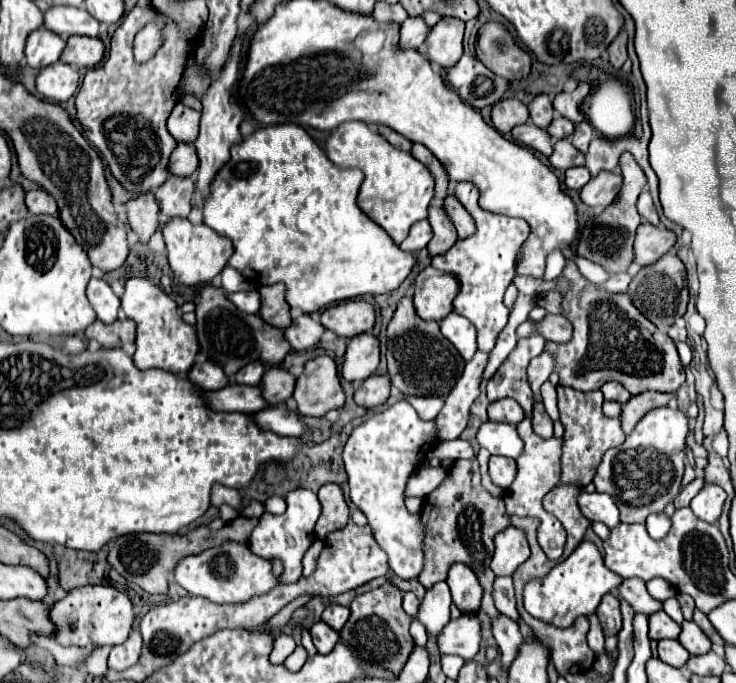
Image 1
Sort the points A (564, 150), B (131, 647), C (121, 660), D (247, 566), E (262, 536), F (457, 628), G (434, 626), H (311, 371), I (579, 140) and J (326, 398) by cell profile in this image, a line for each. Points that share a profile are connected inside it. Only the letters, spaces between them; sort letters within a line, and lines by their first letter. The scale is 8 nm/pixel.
A
B C
D
E
F
G
H J
I

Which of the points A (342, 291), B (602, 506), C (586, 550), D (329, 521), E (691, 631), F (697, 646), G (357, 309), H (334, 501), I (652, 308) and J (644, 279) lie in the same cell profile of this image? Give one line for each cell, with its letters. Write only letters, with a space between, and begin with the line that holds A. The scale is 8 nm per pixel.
A
B
C
D H
E F
G
I J

